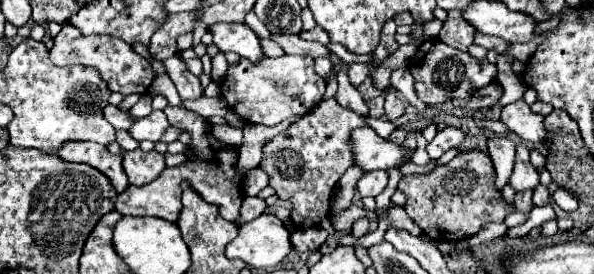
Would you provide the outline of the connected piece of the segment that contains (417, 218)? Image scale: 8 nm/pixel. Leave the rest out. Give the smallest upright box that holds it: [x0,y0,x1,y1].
[398,150,514,242]

